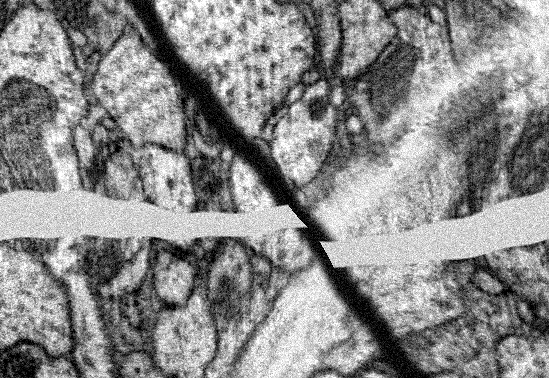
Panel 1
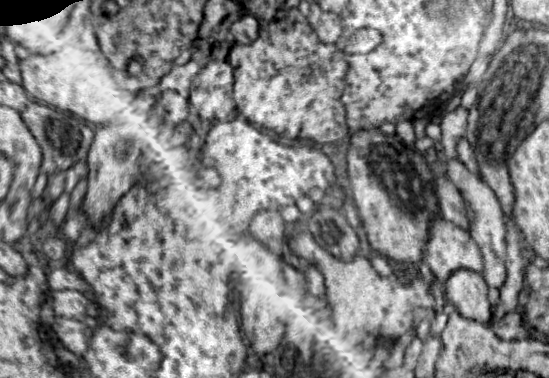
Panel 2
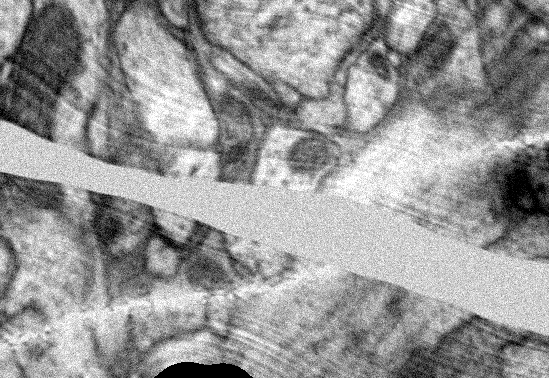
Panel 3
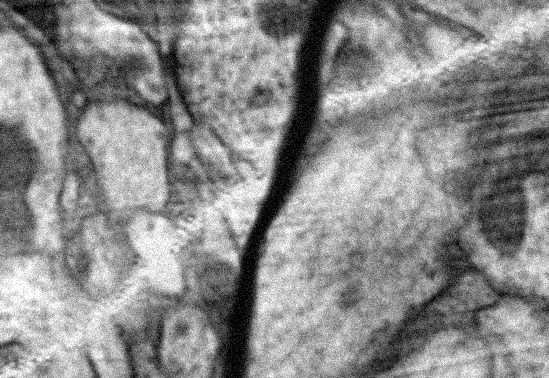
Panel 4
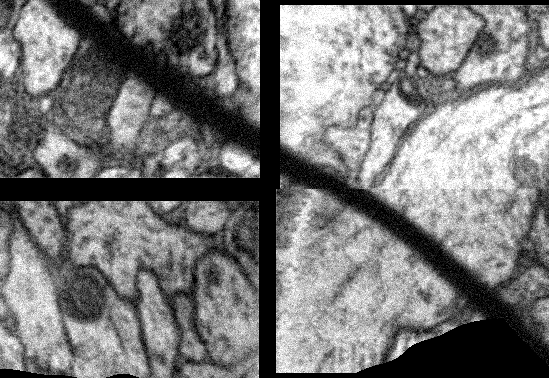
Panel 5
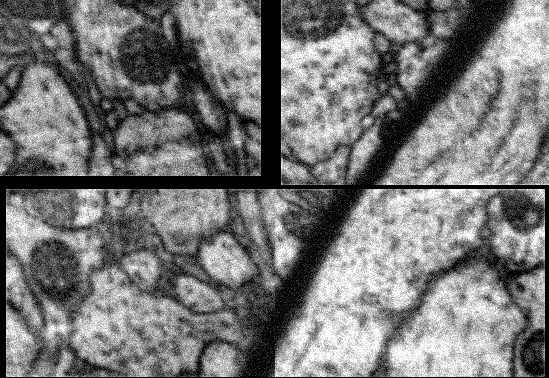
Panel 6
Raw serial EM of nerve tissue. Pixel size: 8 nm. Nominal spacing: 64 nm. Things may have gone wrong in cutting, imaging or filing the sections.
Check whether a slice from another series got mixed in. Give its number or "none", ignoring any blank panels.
2

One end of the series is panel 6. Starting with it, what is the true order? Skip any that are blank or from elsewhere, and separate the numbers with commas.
6, 5, 4, 3, 1

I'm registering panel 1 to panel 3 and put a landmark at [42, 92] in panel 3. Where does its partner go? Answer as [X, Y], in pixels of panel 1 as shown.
[21, 127]

